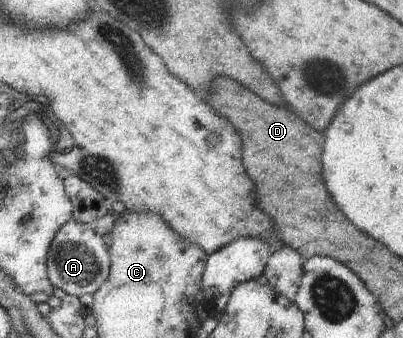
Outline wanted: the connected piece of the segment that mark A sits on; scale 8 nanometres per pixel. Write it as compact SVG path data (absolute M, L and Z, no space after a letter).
M74 219L62 226L54 237L48 251L48 278L55 288L60 288L66 295L79 297L93 295L102 288L111 271L111 252L106 248L94 228L88 223L80 223Z

